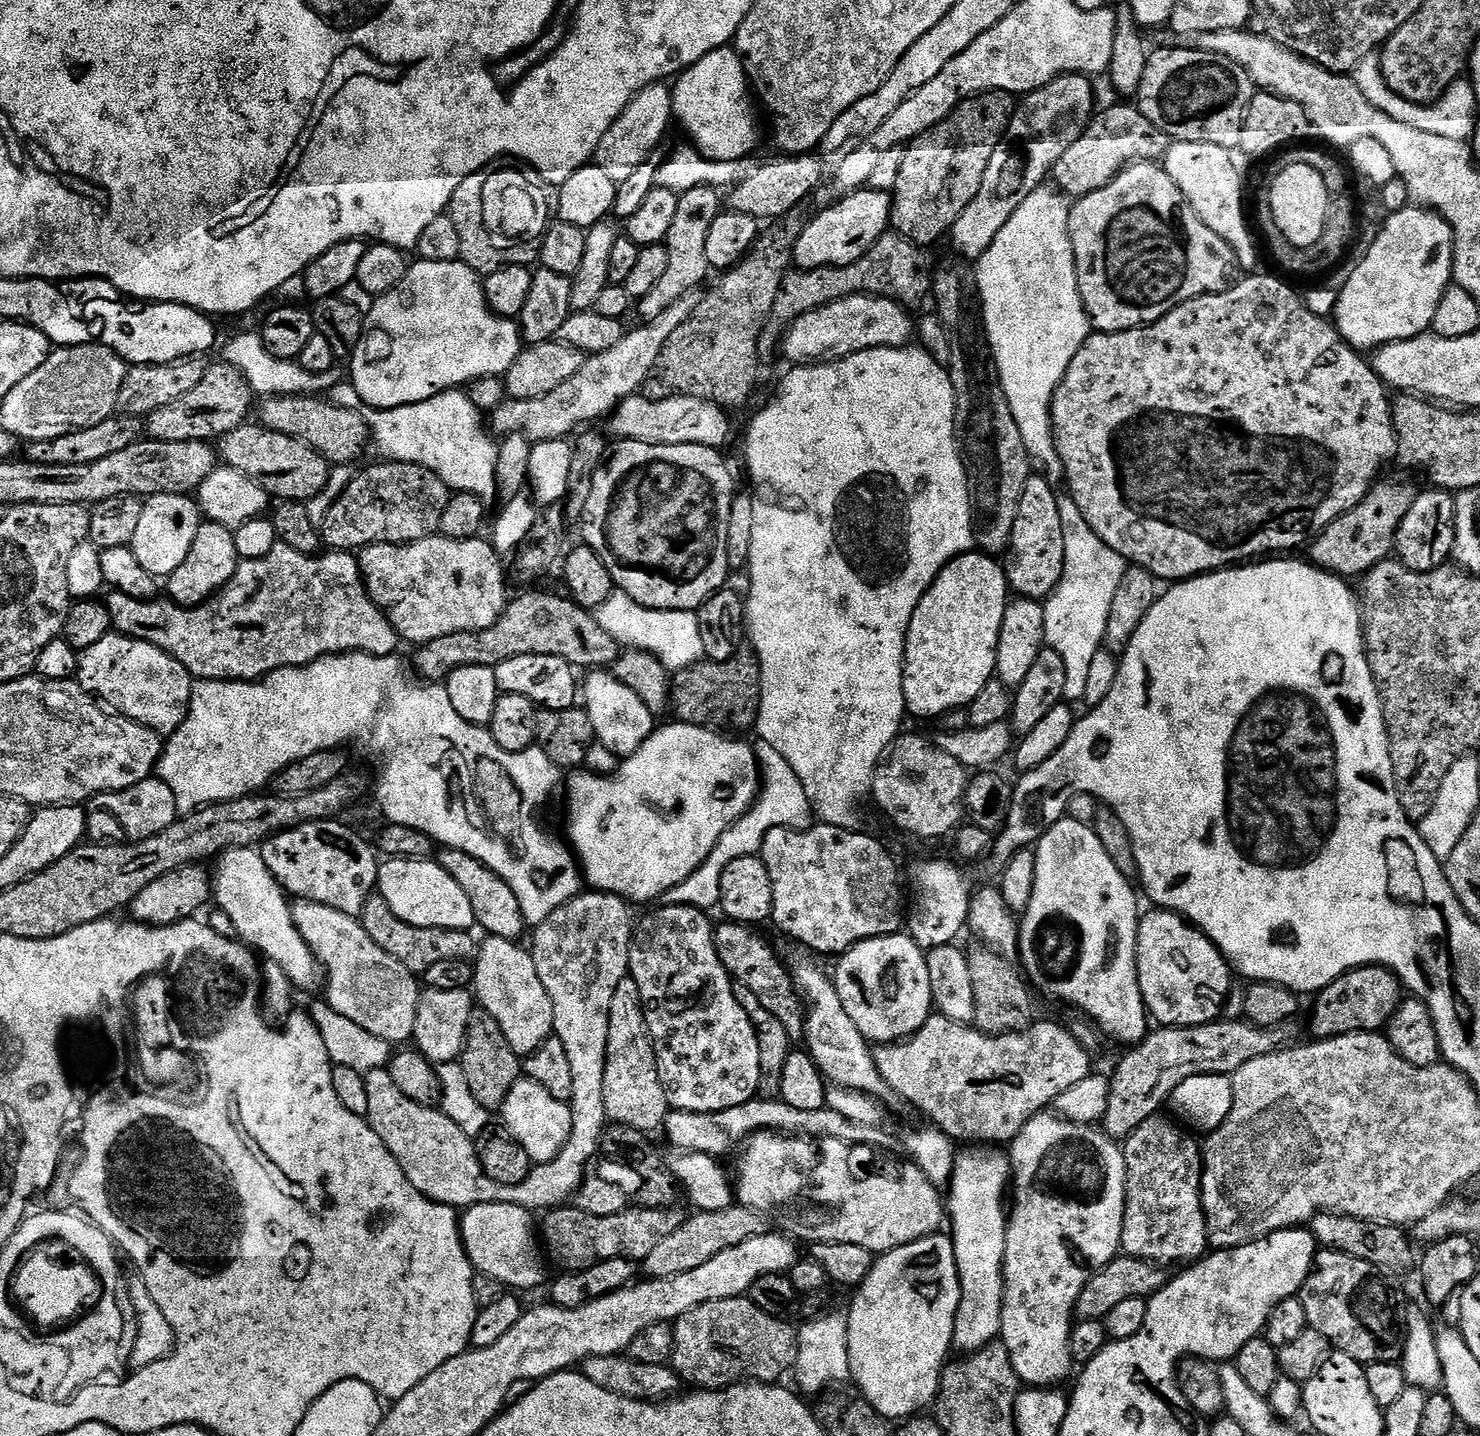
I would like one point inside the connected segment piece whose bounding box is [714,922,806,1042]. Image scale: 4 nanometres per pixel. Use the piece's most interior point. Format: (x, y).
(750, 961)

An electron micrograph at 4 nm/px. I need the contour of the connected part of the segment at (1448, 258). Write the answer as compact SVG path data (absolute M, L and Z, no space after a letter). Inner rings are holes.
M1405 206L1401 212L1393 212L1385 219L1384 229L1378 234L1370 254L1362 258L1358 270L1350 274L1350 282L1336 298L1334 323L1341 340L1357 350L1375 350L1384 344L1409 340L1425 335L1431 329L1434 310L1442 302L1442 294L1453 283L1452 278L1452 231L1448 223L1427 208Z

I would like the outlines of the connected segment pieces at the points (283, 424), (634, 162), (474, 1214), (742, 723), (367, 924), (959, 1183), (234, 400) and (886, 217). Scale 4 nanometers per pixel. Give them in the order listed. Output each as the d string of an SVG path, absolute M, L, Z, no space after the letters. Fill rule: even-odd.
M316 394L306 396L275 395L263 401L260 408L259 423L263 427L274 430L278 434L286 434L295 440L301 440L328 461L329 465L355 465L356 459L364 452L364 447L370 444L368 423L354 410L346 410L332 403L327 398Z
M661 82L641 88L622 115L610 126L610 130L606 130L602 142L598 142L595 163L617 182L630 178L638 166L649 163L651 156L648 155L659 146L660 139L668 132L668 123L671 125L673 120L671 87Z
M479 1204L467 1209L460 1216L460 1236L464 1240L466 1254L477 1273L494 1278L509 1289L536 1288L543 1282L545 1257L538 1243L537 1229L536 1232L532 1229L532 1216L533 1213L529 1209L513 1204Z
M741 650L726 662L718 662L707 658L699 664L691 664L688 668L679 669L671 677L672 694L671 711L676 711L675 719L681 724L693 724L699 728L719 730L724 734L744 734L753 727L756 716L760 712L760 664L751 651Z
M379 894L368 897L366 906L360 911L358 917L361 926L374 938L374 942L390 958L398 958L406 970L417 974L423 974L430 970L437 962L447 962L448 960L471 961L478 952L478 940L472 937L471 931L460 931L458 929L426 929L410 925L398 918L397 914L387 905L386 898Z
M974 1144L964 1146L956 1152L956 1161L952 1164L952 1178L946 1188L946 1212L950 1217L950 1235L954 1246L954 1258L958 1266L958 1278L960 1279L960 1301L958 1302L958 1314L954 1318L954 1334L952 1335L952 1348L960 1351L960 1354L971 1354L982 1350L986 1345L993 1343L999 1337L1000 1323L1002 1322L1002 1298L1004 1297L1004 1251L1008 1241L1009 1221L1006 1219L1006 1189L1010 1184L1010 1177L1014 1169L1009 1153L1003 1147L995 1144Z
M225 362L217 363L205 371L202 382L198 382L190 394L178 398L178 402L170 402L170 406L162 406L162 410L154 410L146 417L146 432L151 439L162 442L212 442L249 419L253 391L235 368Z
M861 190L847 193L837 204L824 208L812 221L801 227L800 237L792 251L792 262L797 269L822 266L846 266L858 262L889 231L892 219L892 197L886 192Z

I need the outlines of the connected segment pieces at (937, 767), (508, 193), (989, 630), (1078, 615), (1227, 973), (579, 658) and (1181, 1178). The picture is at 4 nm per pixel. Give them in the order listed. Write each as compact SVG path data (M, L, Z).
M901 734L876 765L870 796L892 819L894 827L920 840L936 840L939 836L951 837L965 819L964 792L969 779L966 769L931 739Z
M500 162L495 166L479 168L477 172L466 177L462 182L462 186L458 186L458 190L454 190L454 198L452 199L452 203L450 205L450 215L452 217L452 221L454 222L455 228L458 229L458 239L462 241L460 259L463 260L465 264L469 264L469 266L476 272L476 275L481 278L494 274L498 270L502 270L511 264L522 264L525 266L535 265L537 261L539 261L540 247L542 246L544 235L546 234L546 230L548 229L548 225L550 223L550 217L548 217L548 212L550 216L550 196L548 200L548 196L545 192L547 191L545 185L541 183L541 181L537 179L531 171L525 170L523 167L520 167L521 169L507 168L504 164L507 163Z
M979 550L956 557L936 575L936 581L926 590L922 602L918 602L906 634L904 706L909 717L939 718L943 712L967 708L971 700L978 698L982 686L996 675L998 634L1002 630L1002 614L1006 614L1009 599L1008 575L1004 573L1003 563Z
M1057 493L1058 514L1061 515L1062 536L1066 558L1058 588L1044 604L1045 645L1060 654L1066 667L1064 700L1083 701L1086 692L1087 675L1091 660L1100 652L1104 643L1106 621L1109 618L1114 593L1128 569L1127 561L1102 542L1090 524L1083 518L1081 510L1071 493Z
M1167 910L1151 911L1145 911L1141 915L1136 935L1138 982L1149 1017L1157 1025L1170 1028L1189 1028L1221 1019L1224 1003L1234 983L1234 972L1228 961L1216 947L1216 943L1201 932L1196 925L1189 924L1183 916Z
M524 592L521 596L513 595L505 603L504 613L486 630L477 632L463 632L462 634L445 634L443 638L434 638L430 642L419 645L415 649L416 657L412 664L416 667L416 672L421 681L424 682L444 682L451 672L458 670L462 666L486 666L496 668L506 658L518 658L522 654L550 654L570 662L577 670L604 670L616 663L621 654L622 645L602 626L598 626L595 615L581 604L575 604L567 595L554 596L548 592Z
M1157 1114L1146 1118L1146 1122L1142 1122L1142 1126L1138 1126L1138 1130L1134 1130L1134 1134L1130 1134L1128 1139L1123 1141L1126 1186L1120 1247L1123 1255L1133 1256L1151 1264L1188 1266L1203 1260L1210 1248L1210 1220L1202 1202L1204 1153L1201 1141L1196 1141L1197 1137L1187 1127L1165 1116Z

